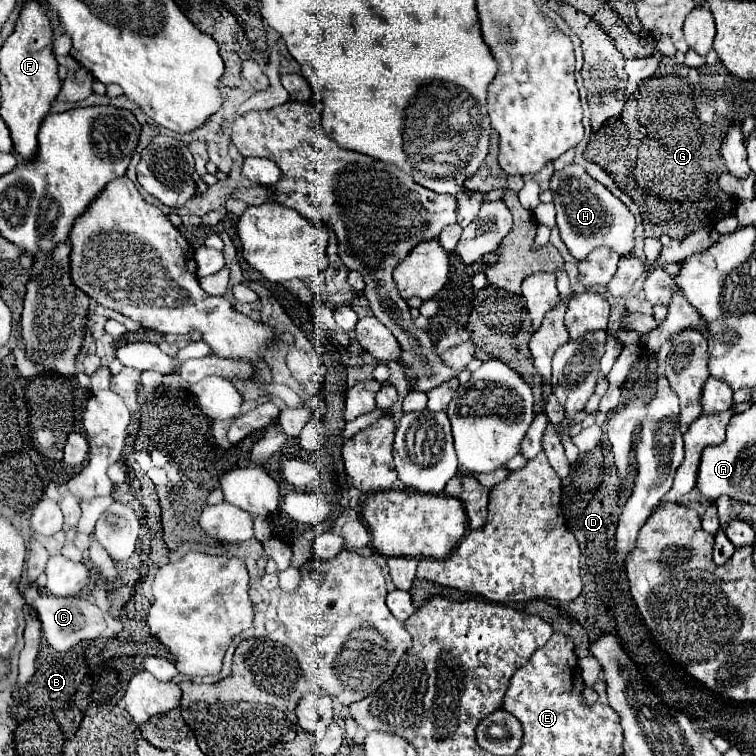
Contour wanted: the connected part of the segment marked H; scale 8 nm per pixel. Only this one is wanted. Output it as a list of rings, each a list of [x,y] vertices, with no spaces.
[[[571,163],[557,171],[551,177],[551,191],[553,203],[557,207],[557,227],[561,233],[561,241],[577,261],[583,261],[601,245],[615,249],[615,253],[619,253],[621,257],[635,253],[633,213],[605,185],[589,177],[581,165]]]

